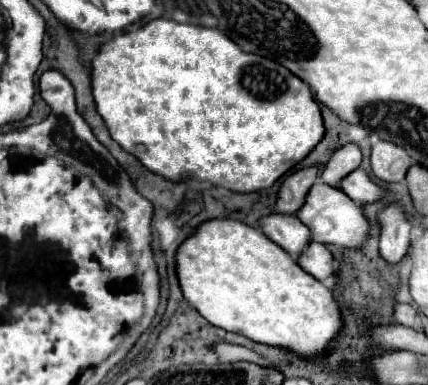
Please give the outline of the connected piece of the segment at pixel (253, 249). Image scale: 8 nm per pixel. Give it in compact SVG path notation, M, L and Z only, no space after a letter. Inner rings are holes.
M213 218L195 228L175 252L183 298L213 326L239 332L253 342L279 346L301 358L321 356L341 330L331 290L311 278L261 230L237 220Z

